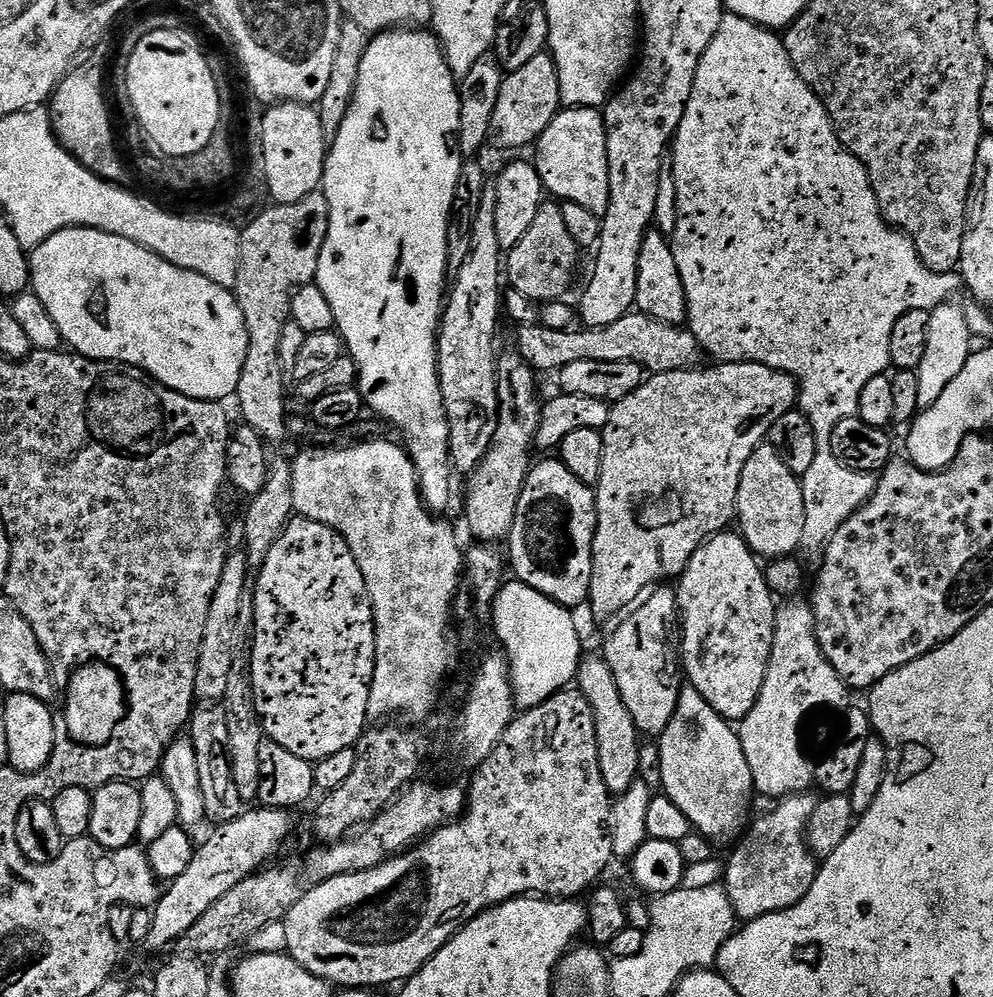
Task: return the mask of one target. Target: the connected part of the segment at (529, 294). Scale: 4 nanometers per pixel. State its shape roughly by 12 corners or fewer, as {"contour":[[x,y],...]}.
{"contour":[[560,204],[540,205],[507,249],[507,283],[537,302],[564,300],[582,249]]}

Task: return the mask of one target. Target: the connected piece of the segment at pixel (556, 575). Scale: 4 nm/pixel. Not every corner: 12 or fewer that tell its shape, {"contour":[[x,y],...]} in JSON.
{"contour":[[533,463],[506,541],[515,579],[588,599],[596,494]]}

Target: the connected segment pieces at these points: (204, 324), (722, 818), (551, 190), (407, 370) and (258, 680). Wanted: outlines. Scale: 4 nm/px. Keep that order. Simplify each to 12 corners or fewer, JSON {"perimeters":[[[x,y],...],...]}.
{"perimeters":[[[63,228],[31,291],[71,351],[235,397],[229,289],[130,238]],[[680,689],[658,737],[663,795],[739,841],[754,789],[737,729]],[[565,107],[534,163],[549,197],[610,206],[601,109]],[[431,31],[369,39],[314,281],[452,500],[436,341],[462,157]],[[330,526],[251,593],[265,737],[313,762],[370,724],[376,623]]]}

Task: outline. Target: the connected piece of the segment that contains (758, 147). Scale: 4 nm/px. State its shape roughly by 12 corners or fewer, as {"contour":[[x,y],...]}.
{"contour":[[726,14],[670,145],[687,329],[834,426],[961,291],[886,223],[773,29]]}

